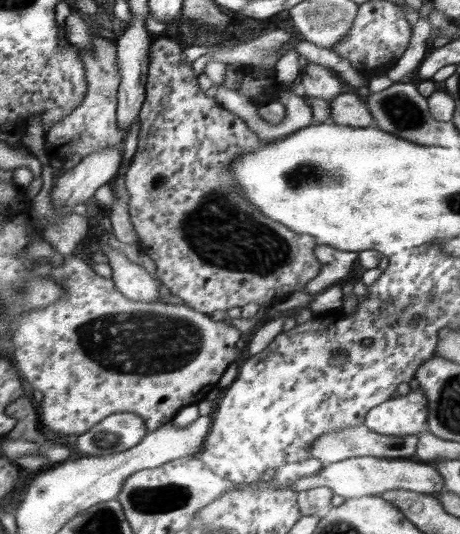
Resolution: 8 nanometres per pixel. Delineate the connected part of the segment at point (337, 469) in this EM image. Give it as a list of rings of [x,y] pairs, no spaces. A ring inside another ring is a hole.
[[[360,456],[330,463],[328,466],[322,467],[318,473],[298,478],[289,485],[298,493],[316,487],[328,487],[338,496],[349,499],[366,495],[379,495],[392,489],[404,489],[429,495],[443,489],[444,479],[431,464],[413,462],[411,458],[384,459],[374,456]]]

